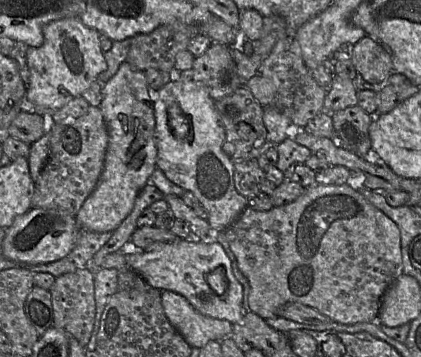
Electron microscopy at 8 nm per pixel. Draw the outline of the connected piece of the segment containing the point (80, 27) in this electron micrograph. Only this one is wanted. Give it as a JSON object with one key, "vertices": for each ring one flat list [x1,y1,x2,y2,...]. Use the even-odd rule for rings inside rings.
{"vertices":[[67,17,51,21,43,27,44,42,39,47,29,46,26,52,28,67,28,85,26,91,26,104,43,115,44,111,55,112,66,103,82,93,96,81,98,75,107,69,107,62,101,48,101,34,76,17]]}

